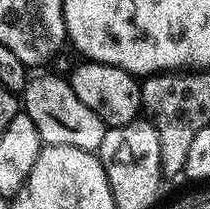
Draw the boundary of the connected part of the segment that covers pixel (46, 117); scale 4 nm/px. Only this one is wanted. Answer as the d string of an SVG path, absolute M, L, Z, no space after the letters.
M38 75L29 80L25 91L21 92L20 103L24 112L32 119L43 144L52 147L75 147L85 151L97 152L98 146L104 141L106 124L72 93L69 78L58 75Z

